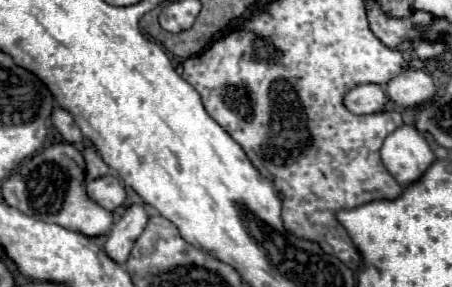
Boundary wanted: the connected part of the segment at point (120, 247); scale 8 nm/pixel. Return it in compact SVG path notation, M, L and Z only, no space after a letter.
M131 204L125 210L125 214L109 230L109 236L105 242L105 252L109 254L109 258L123 264L127 260L135 240L145 230L147 222L149 222L149 214L145 210L145 204Z

